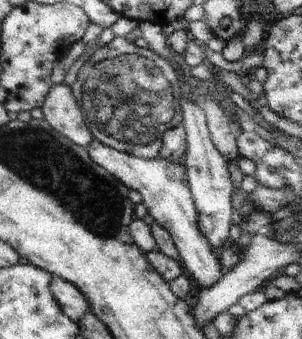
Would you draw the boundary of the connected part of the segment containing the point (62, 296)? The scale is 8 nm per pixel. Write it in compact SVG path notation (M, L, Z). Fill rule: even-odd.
M54 275L51 282L51 292L55 295L55 300L59 301L59 306L67 316L71 317L76 323L83 320L85 314L91 312L89 300L85 298L85 294L75 284L67 282L64 278Z

